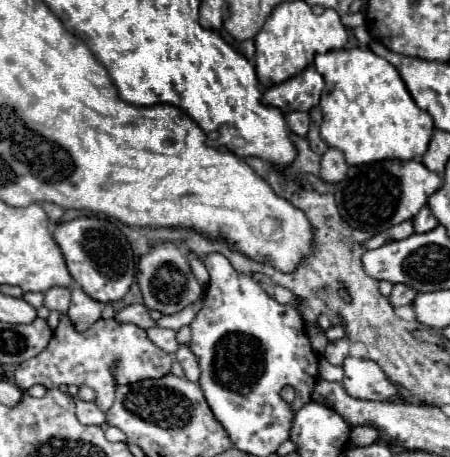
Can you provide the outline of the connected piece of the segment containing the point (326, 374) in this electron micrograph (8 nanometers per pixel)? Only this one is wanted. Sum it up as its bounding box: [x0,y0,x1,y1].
[319,358,343,382]

